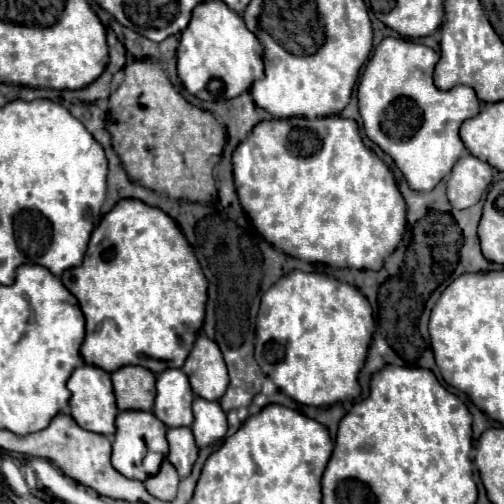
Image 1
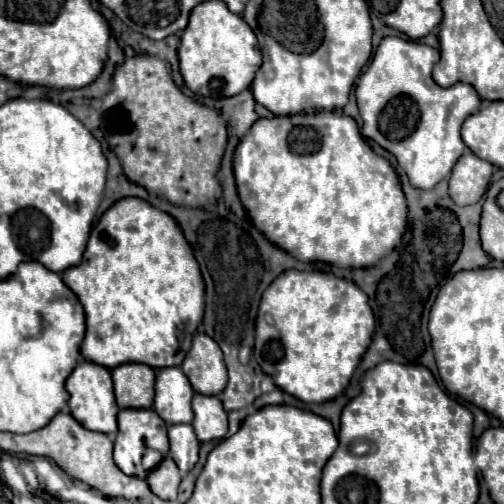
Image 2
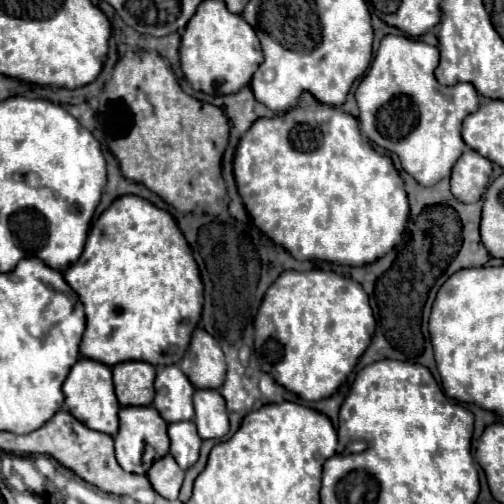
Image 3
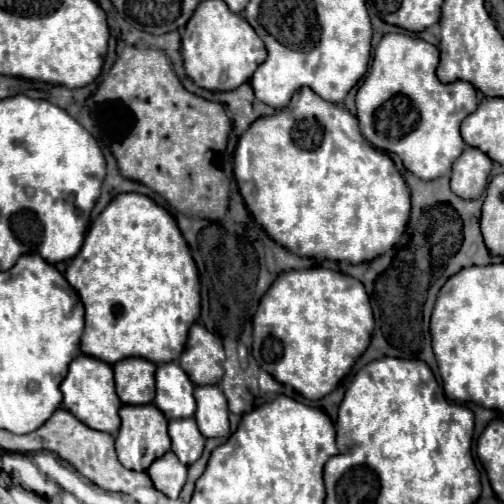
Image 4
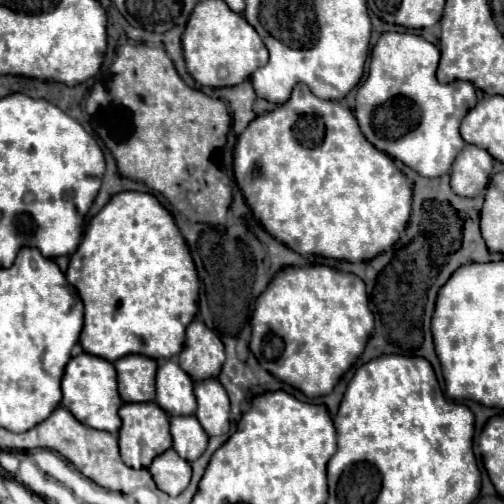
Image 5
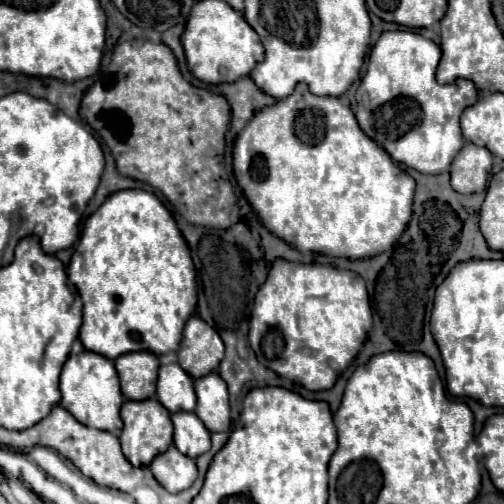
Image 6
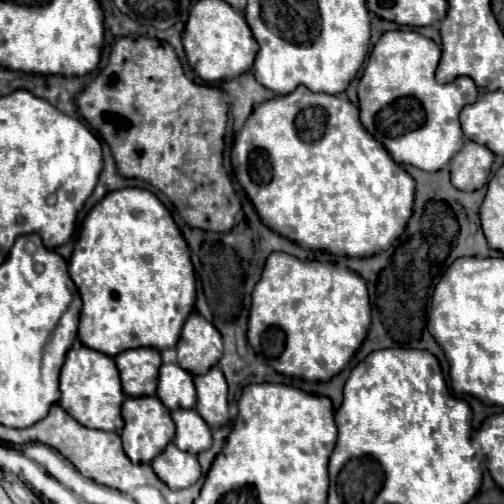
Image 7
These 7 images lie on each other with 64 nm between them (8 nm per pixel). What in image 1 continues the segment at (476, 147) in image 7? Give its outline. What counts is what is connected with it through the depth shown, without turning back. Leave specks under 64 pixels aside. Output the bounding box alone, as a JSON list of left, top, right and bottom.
[446,154,492,208]

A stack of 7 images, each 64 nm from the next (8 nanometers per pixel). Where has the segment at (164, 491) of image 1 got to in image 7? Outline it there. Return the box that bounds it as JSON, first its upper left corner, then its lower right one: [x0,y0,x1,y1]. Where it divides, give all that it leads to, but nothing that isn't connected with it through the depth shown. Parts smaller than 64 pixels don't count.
[152,444,202,490]

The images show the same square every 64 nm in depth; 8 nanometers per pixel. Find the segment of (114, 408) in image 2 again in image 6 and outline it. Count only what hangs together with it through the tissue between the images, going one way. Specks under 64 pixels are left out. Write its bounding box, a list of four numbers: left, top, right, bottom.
[60,350,124,434]

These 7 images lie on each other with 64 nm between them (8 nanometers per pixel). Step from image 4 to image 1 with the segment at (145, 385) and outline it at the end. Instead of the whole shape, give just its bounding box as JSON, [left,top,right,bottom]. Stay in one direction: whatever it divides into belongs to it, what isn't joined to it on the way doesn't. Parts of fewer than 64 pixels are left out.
[112,366,156,410]

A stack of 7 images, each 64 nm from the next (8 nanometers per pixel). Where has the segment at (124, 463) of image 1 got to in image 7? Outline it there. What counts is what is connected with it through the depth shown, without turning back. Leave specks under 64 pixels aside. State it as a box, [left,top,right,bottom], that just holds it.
[122,396,174,464]

